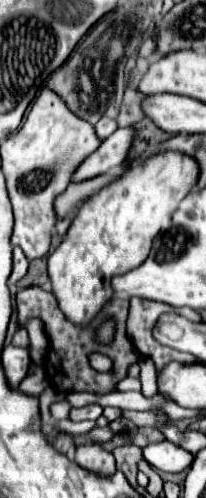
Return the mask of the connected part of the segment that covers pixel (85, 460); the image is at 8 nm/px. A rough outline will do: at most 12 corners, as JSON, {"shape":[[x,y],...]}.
{"shape":[[90,443],[76,449],[82,469],[110,477],[114,455]]}

